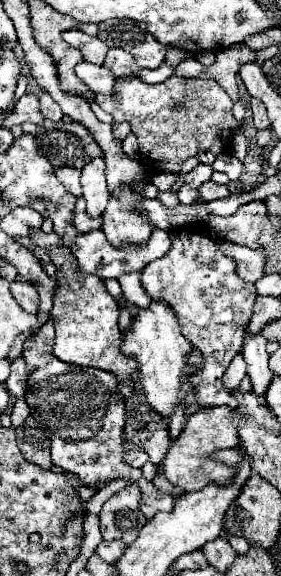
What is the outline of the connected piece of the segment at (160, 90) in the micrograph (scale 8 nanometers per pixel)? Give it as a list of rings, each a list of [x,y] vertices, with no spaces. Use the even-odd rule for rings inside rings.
[[[130,75],[130,77],[120,77],[120,79],[116,79],[116,85],[114,85],[114,93],[112,95],[96,95],[96,103],[106,111],[106,113],[110,113],[112,117],[114,117],[114,121],[116,123],[120,123],[120,121],[126,121],[126,123],[130,123],[132,125],[132,133],[136,135],[136,139],[138,139],[138,159],[140,159],[140,163],[144,165],[144,169],[148,169],[148,173],[164,173],[164,171],[170,171],[170,173],[178,173],[180,171],[180,165],[188,159],[188,157],[194,157],[196,153],[200,153],[200,151],[212,151],[214,155],[218,155],[218,153],[222,153],[222,151],[228,151],[230,149],[230,141],[232,141],[232,135],[234,135],[234,131],[240,127],[240,123],[234,119],[234,115],[232,115],[232,99],[226,95],[226,91],[214,81],[214,79],[182,79],[182,77],[176,77],[176,75],[172,75],[170,79],[166,79],[164,83],[158,83],[158,85],[148,85],[148,83],[144,83],[144,81],[140,81],[138,77],[134,77],[134,75]]]

